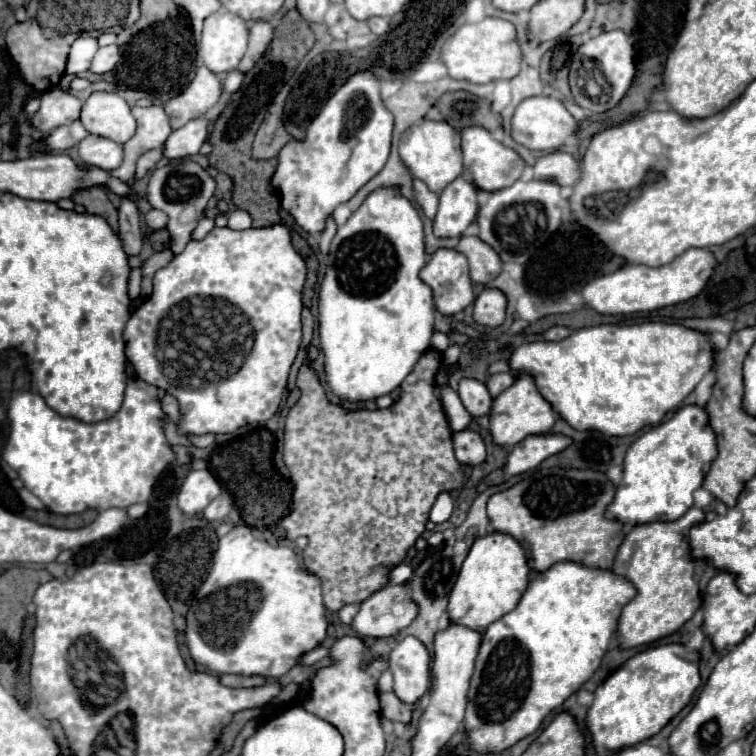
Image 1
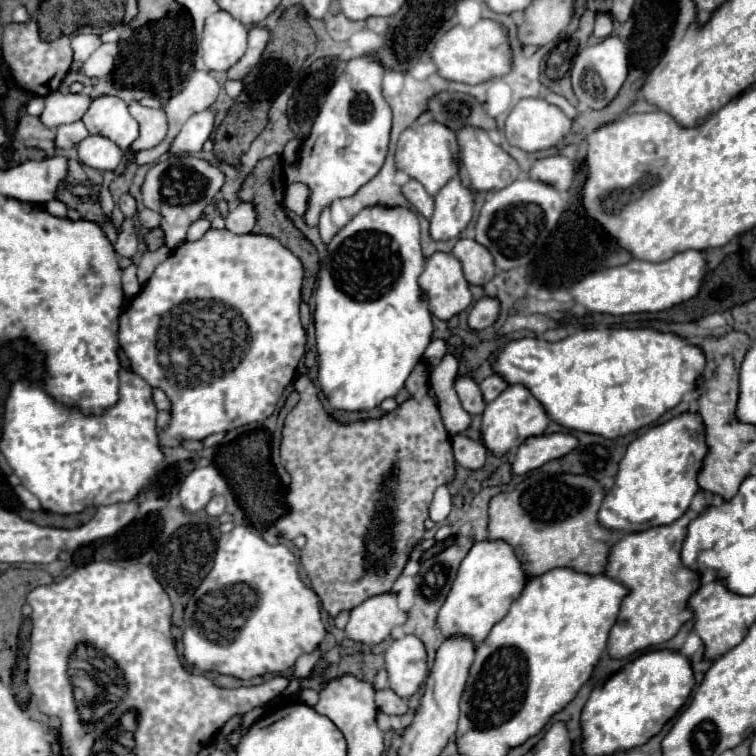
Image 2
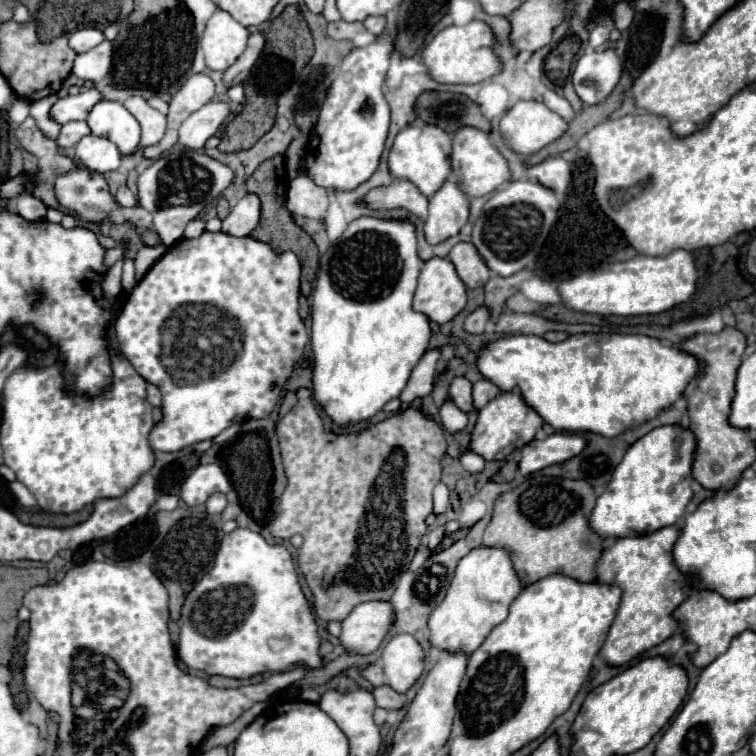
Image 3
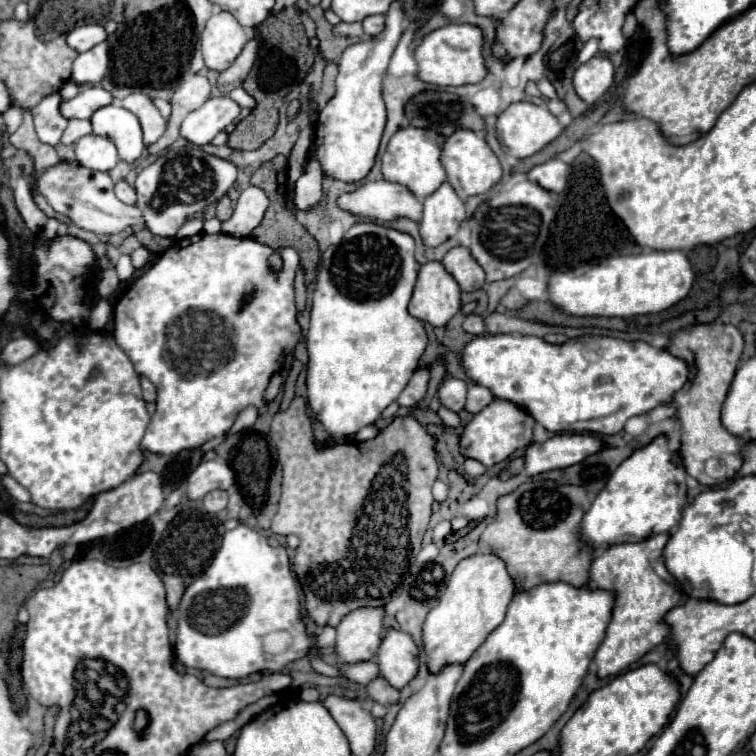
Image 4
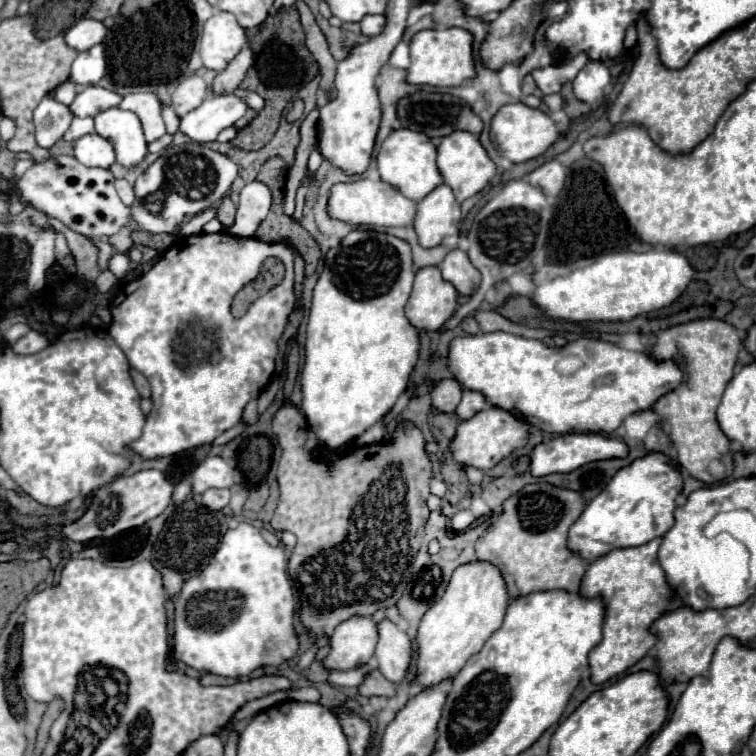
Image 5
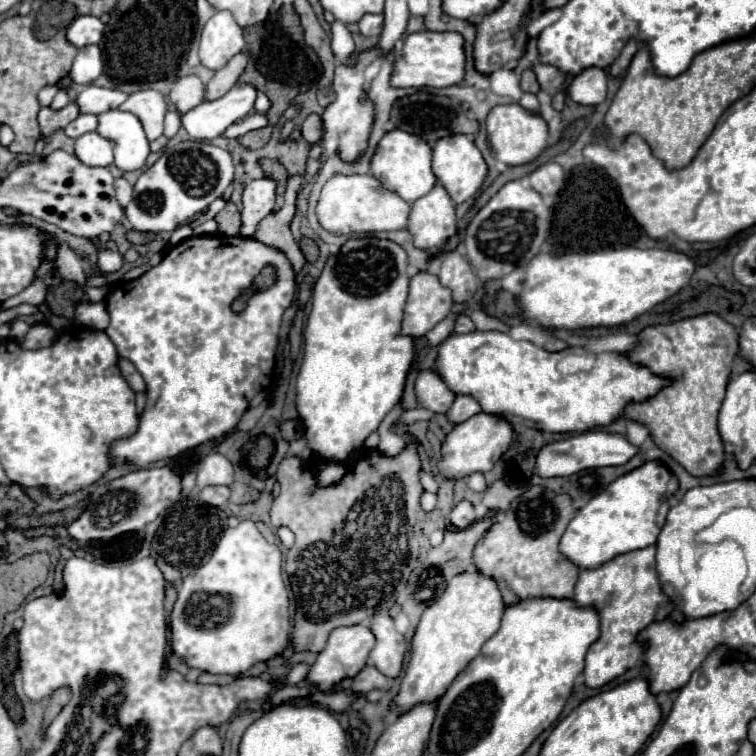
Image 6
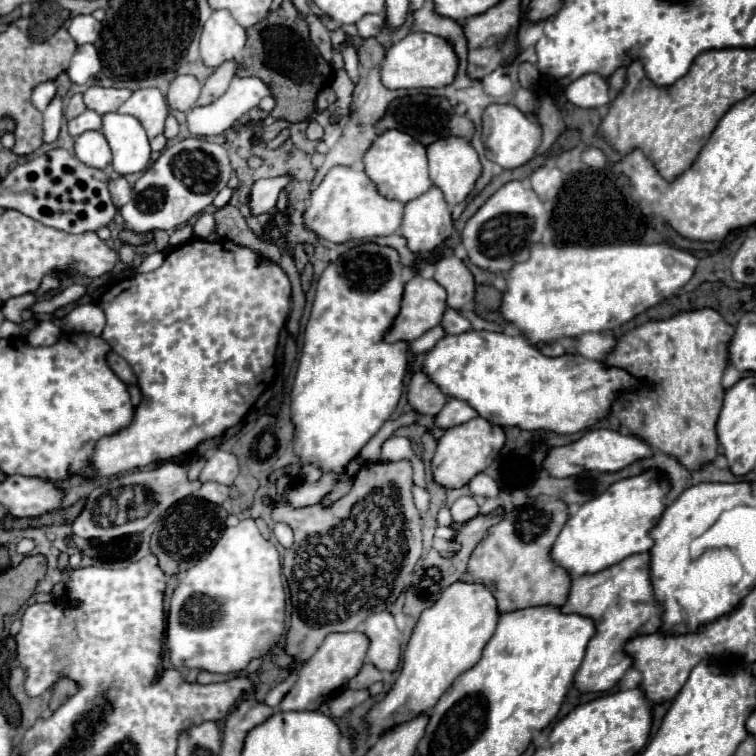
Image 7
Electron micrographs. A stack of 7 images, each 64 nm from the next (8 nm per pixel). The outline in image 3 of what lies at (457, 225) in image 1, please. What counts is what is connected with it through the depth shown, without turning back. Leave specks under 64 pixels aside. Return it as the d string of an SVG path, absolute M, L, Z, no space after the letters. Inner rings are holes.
M454 178L430 198L430 212L424 222L424 234L430 244L440 244L456 236L470 216L470 198L458 188Z

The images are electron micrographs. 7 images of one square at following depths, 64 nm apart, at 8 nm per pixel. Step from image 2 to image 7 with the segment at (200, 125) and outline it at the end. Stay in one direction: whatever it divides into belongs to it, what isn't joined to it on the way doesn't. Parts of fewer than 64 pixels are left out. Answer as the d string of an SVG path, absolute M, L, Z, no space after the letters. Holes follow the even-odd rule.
M234 78L224 96L208 106L196 106L188 112L186 124L192 136L206 138L226 132L232 124L244 118L258 102L270 96L270 90L258 78Z

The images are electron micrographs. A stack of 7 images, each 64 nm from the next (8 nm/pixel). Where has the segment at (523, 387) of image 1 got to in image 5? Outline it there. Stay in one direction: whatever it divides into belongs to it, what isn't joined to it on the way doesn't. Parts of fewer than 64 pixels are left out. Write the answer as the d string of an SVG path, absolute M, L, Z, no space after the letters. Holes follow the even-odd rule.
M488 406L486 410L478 412L476 416L458 426L450 448L456 462L464 466L476 466L480 470L490 470L500 460L510 456L516 448L522 448L526 442L528 442L528 424L522 418L510 414L504 408Z

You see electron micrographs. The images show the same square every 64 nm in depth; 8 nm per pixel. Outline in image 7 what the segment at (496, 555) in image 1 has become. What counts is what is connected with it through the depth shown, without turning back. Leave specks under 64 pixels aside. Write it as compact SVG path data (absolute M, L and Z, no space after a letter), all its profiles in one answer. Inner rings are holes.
M458 580L454 584L450 584L440 598L436 600L434 606L426 608L412 632L412 638L406 646L404 652L404 662L402 662L402 672L394 684L394 688L384 696L384 700L380 704L376 704L366 720L370 726L370 734L372 736L380 736L384 730L402 724L406 720L412 720L414 716L418 716L420 712L428 712L438 700L440 696L446 692L446 688L450 688L450 684L462 674L466 672L466 668L472 668L478 662L478 656L482 654L482 648L486 646L486 642L490 640L490 636L496 632L496 624L498 624L498 602L492 594L492 590L486 584L476 584L476 582L466 582L466 580Z

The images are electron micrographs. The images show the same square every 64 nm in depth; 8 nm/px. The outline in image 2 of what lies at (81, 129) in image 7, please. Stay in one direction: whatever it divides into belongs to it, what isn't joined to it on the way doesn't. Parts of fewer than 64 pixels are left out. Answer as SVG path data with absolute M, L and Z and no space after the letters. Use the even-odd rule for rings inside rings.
M78 120L78 122L72 122L72 124L64 124L64 126L58 126L56 128L56 148L72 148L76 144L80 144L90 132L86 130L86 126Z

